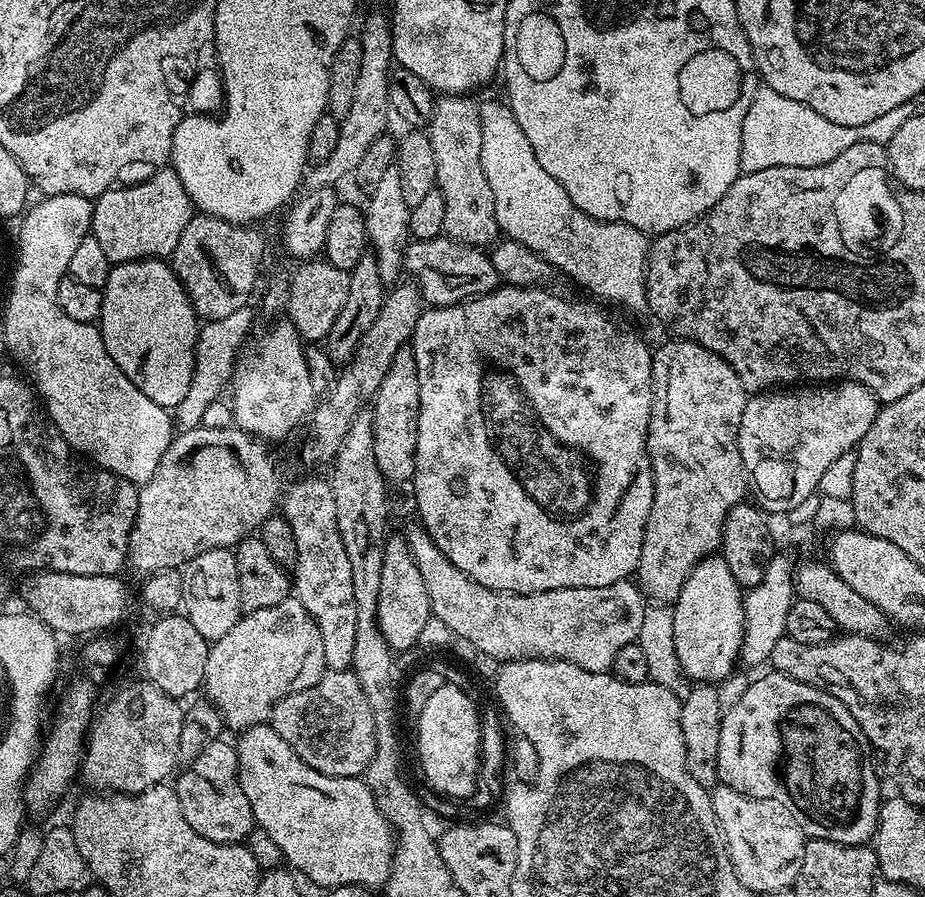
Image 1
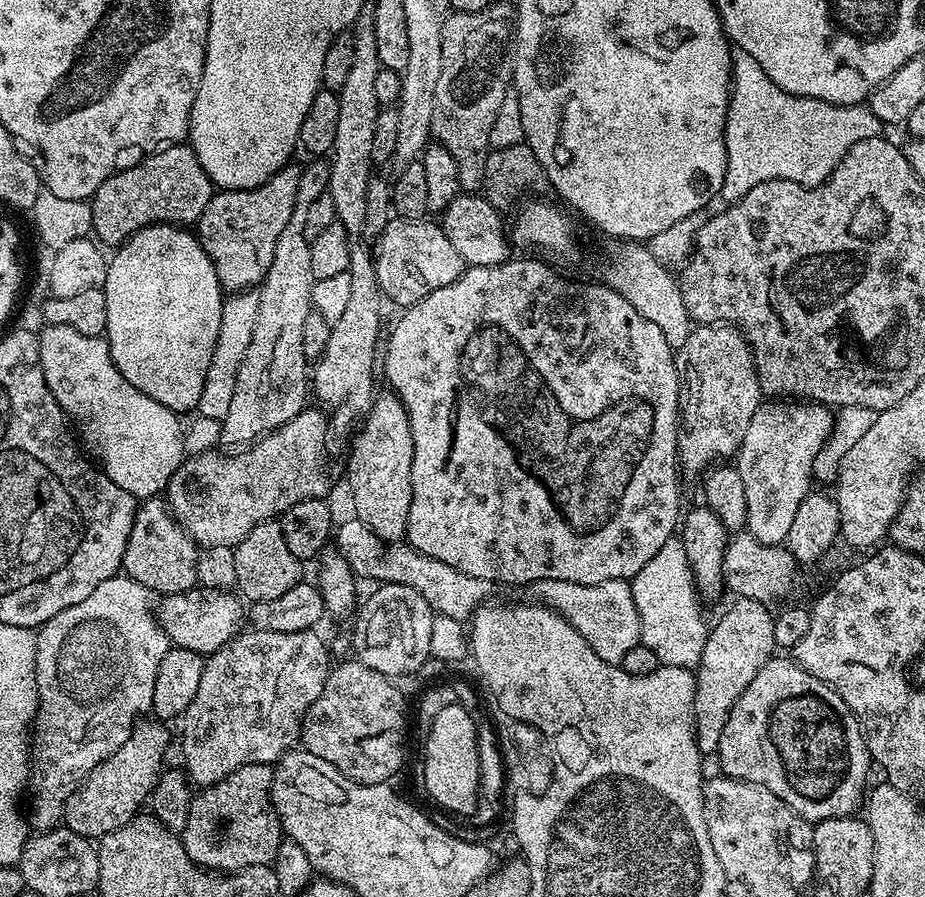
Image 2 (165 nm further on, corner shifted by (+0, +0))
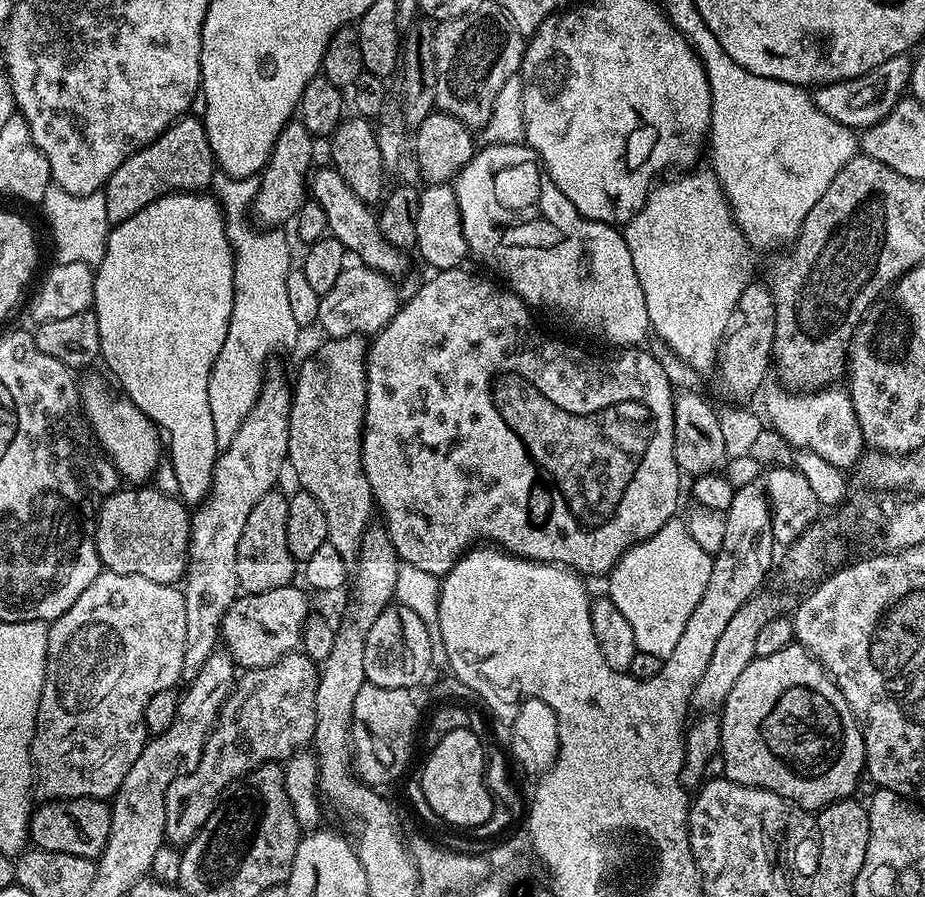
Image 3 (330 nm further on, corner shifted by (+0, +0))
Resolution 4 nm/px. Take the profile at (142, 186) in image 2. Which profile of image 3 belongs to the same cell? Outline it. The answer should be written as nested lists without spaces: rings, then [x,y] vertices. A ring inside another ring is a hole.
[[[185,114],[173,122],[153,144],[140,148],[104,184],[102,189],[106,198],[106,218],[109,225],[115,226],[134,218],[138,210],[150,206],[163,196],[174,192],[203,193],[211,185],[214,175],[212,151],[206,138],[203,119]]]

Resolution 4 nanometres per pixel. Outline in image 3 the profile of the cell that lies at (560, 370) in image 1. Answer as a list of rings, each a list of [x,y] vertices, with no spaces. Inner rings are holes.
[[[463,267],[451,268],[445,272],[437,271],[429,280],[425,279],[421,283],[420,289],[414,294],[414,298],[404,300],[392,321],[381,332],[376,333],[368,350],[368,369],[366,370],[368,389],[366,390],[366,414],[364,415],[362,466],[366,470],[366,478],[370,482],[375,507],[378,509],[379,515],[380,512],[384,515],[382,527],[388,531],[390,542],[403,563],[418,566],[418,570],[426,570],[426,574],[434,574],[437,578],[443,578],[469,548],[479,545],[481,542],[499,546],[514,556],[525,556],[528,560],[540,560],[543,564],[560,564],[564,568],[571,568],[573,572],[580,573],[585,578],[600,575],[603,577],[611,572],[612,567],[620,561],[627,548],[631,548],[639,540],[645,540],[658,534],[658,530],[662,530],[662,526],[666,526],[666,522],[670,522],[677,515],[676,507],[680,504],[682,473],[674,458],[674,389],[672,383],[666,378],[666,374],[662,374],[662,366],[657,362],[655,355],[651,351],[643,352],[645,349],[640,346],[613,351],[611,353],[613,356],[583,356],[580,352],[571,352],[566,345],[551,340],[536,325],[536,320],[532,317],[535,316],[533,309],[529,308],[524,303],[524,299],[517,296],[511,288],[501,286],[495,279],[492,279],[493,281],[483,280],[482,277],[475,276],[472,272],[464,271]]]

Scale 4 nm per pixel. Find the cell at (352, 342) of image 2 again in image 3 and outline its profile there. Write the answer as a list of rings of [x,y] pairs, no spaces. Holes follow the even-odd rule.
[[[362,336],[323,342],[316,360],[306,361],[296,384],[294,380],[287,467],[296,475],[297,485],[322,506],[328,543],[342,554],[346,565],[352,566],[360,555],[362,538],[373,523],[372,512],[374,516],[370,482],[362,466],[369,345]]]

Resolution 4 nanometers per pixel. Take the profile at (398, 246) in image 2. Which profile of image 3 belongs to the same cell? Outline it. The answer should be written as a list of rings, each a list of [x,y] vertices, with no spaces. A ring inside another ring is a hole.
[[[317,167],[311,173],[310,196],[311,199],[318,201],[322,210],[326,210],[326,222],[330,235],[338,238],[338,242],[342,242],[345,253],[352,255],[353,252],[360,259],[357,261],[363,267],[373,268],[375,272],[380,272],[384,276],[403,277],[409,271],[407,270],[409,253],[395,248],[386,240],[380,229],[377,213],[369,205],[363,204],[358,194],[354,194],[354,190],[346,186],[346,182],[342,182],[342,174],[338,174],[335,167],[327,167]]]

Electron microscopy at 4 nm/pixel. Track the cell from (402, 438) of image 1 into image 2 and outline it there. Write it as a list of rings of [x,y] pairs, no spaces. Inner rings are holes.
[[[384,390],[381,396],[379,393],[373,399],[372,409],[366,413],[351,440],[352,449],[348,452],[348,492],[352,495],[355,519],[361,520],[380,540],[403,541],[408,530],[412,497],[414,436],[406,406],[395,392]]]

